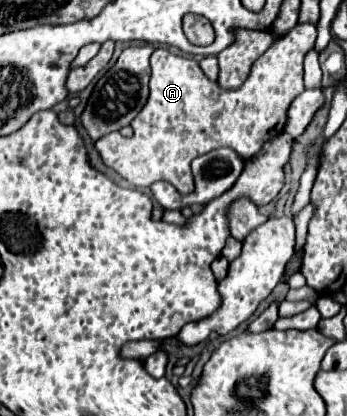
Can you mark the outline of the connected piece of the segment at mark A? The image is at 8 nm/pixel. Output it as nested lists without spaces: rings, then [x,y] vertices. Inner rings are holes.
[[[314,24],[294,26],[252,64],[250,76],[236,90],[226,90],[208,80],[200,70],[198,60],[158,48],[150,58],[150,98],[132,122],[134,136],[124,138],[120,132],[110,132],[96,140],[96,150],[106,166],[114,168],[136,188],[148,188],[154,182],[164,180],[182,196],[190,194],[194,190],[190,162],[196,156],[228,146],[248,160],[262,150],[266,138],[284,130],[288,106],[296,94],[304,90],[302,62],[314,48],[316,36],[318,32]]]

